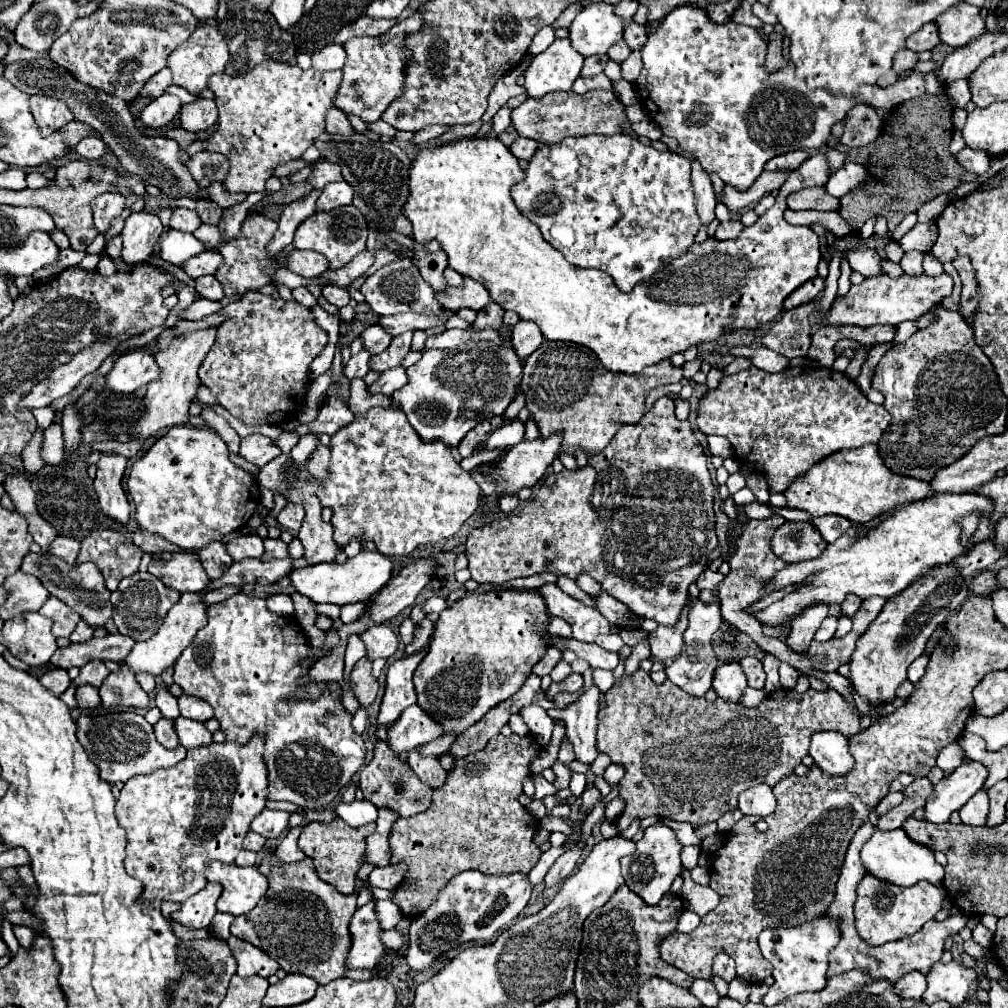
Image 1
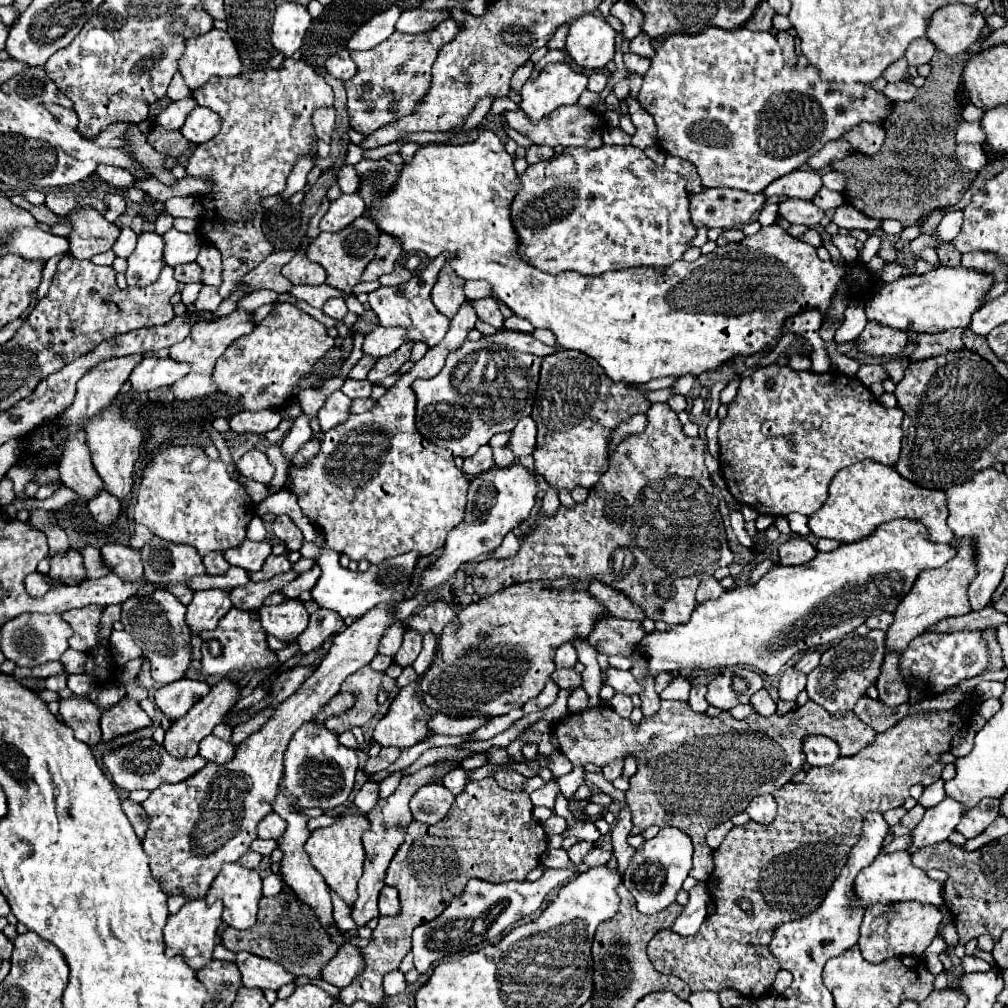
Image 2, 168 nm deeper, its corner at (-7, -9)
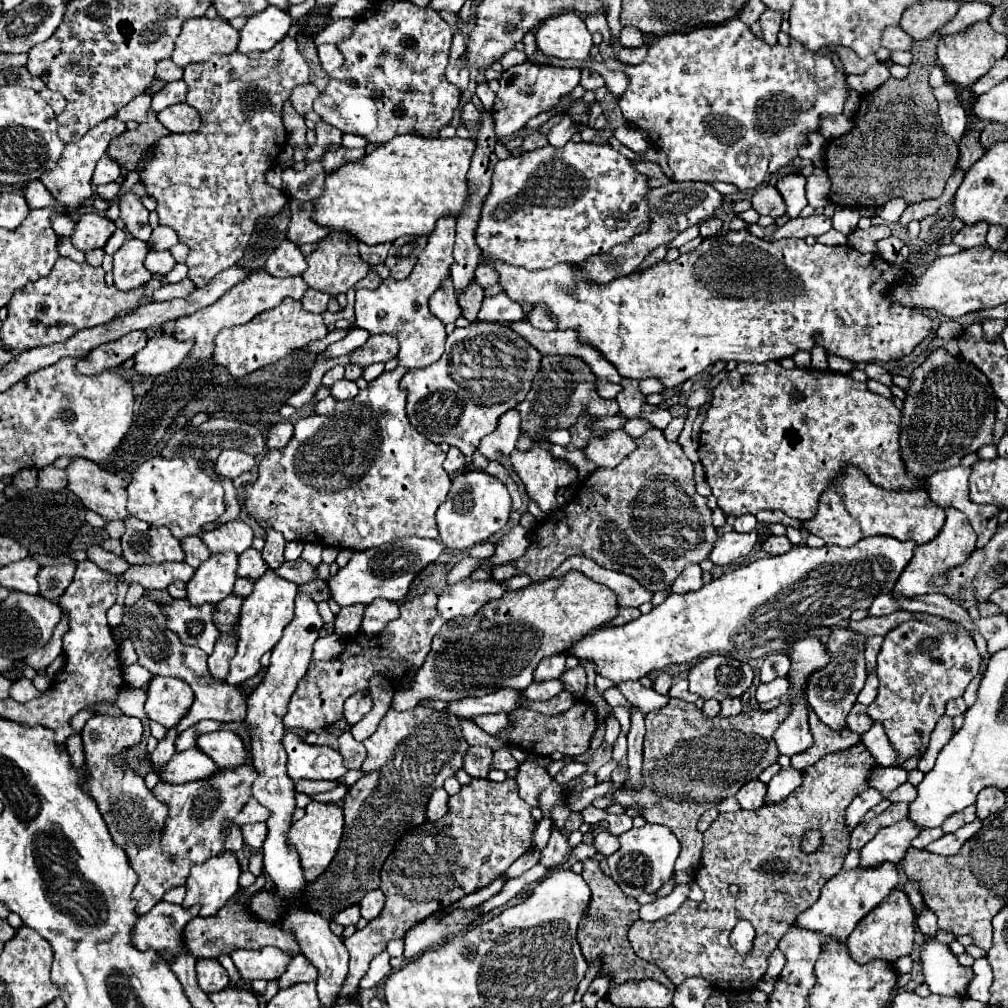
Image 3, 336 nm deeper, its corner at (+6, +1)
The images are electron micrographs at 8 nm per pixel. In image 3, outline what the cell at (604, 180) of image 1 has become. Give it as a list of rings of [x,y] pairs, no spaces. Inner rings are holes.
[[[569,141],[563,147],[547,145],[537,151],[507,157],[495,165],[491,191],[483,201],[477,225],[477,245],[483,255],[499,257],[505,263],[529,271],[549,269],[565,261],[585,261],[593,255],[609,253],[615,245],[627,245],[635,235],[649,229],[649,191],[649,177],[639,173],[633,161],[609,143]]]

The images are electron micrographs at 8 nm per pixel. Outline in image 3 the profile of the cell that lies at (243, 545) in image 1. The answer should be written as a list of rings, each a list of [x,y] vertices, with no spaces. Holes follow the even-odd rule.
[[[241,519],[229,521],[229,523],[221,525],[219,529],[211,529],[201,535],[201,539],[205,541],[205,545],[209,547],[211,553],[233,551],[237,555],[245,553],[251,547],[253,537],[255,537],[253,529]]]

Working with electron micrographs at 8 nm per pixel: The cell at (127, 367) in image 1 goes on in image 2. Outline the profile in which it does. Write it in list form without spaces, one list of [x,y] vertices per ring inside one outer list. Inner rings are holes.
[[[144,357],[144,361],[132,371],[130,383],[132,389],[138,393],[154,391],[160,387],[170,387],[174,381],[182,379],[190,371],[188,363],[178,363],[174,359],[158,359],[158,357]]]

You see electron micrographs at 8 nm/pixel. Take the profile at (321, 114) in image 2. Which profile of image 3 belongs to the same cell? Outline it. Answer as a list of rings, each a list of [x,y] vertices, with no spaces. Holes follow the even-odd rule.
[[[309,83],[309,85],[299,85],[297,89],[293,89],[289,101],[293,103],[295,111],[297,111],[301,117],[305,117],[305,113],[311,111],[313,101],[315,101],[317,97],[319,97],[319,91]]]

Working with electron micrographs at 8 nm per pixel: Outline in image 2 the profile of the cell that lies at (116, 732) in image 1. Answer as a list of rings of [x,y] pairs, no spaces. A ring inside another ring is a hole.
[[[140,739],[132,745],[126,745],[114,753],[106,753],[104,755],[104,765],[112,775],[112,781],[126,791],[134,791],[134,789],[154,789],[162,783],[180,783],[182,779],[188,779],[190,775],[194,775],[194,771],[200,771],[206,765],[206,759],[202,759],[200,755],[196,757],[186,757],[186,759],[176,759],[170,757],[166,753],[164,747],[156,745],[152,739]]]

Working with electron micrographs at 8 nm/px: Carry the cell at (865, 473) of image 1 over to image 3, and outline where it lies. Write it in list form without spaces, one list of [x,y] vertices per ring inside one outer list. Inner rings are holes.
[[[855,465],[845,467],[837,479],[831,481],[829,491],[821,493],[817,515],[803,521],[803,529],[821,537],[827,545],[851,547],[869,535],[889,535],[901,541],[913,539],[917,545],[931,541],[945,523],[945,511],[933,501],[925,489],[887,491],[869,481],[869,477]]]

